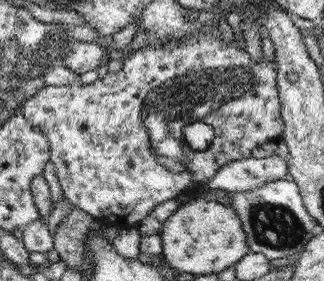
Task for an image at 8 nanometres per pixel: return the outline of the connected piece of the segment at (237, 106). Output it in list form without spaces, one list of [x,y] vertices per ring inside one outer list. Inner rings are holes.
[[[212,26],[209,28],[200,28],[197,32],[192,32],[183,42],[179,42],[178,40],[172,40],[171,42],[168,42],[167,45],[164,46],[148,46],[144,43],[144,47],[137,48],[135,51],[132,51],[132,53],[126,58],[124,66],[120,71],[116,73],[110,73],[108,72],[104,77],[101,79],[98,78],[93,83],[84,84],[83,82],[79,80],[74,80],[72,83],[67,83],[66,85],[46,85],[45,88],[42,88],[38,94],[34,94],[32,98],[29,98],[28,100],[24,101],[22,103],[21,111],[24,115],[24,118],[32,124],[32,128],[36,131],[42,131],[42,134],[48,138],[48,144],[50,145],[50,160],[55,165],[54,171],[56,171],[56,179],[58,179],[60,185],[62,186],[62,191],[64,191],[64,196],[68,201],[72,204],[72,207],[80,208],[81,210],[84,210],[86,213],[89,213],[90,215],[93,215],[95,218],[106,221],[108,225],[110,226],[117,226],[118,228],[123,227],[137,227],[138,223],[142,221],[155,207],[158,207],[161,203],[164,203],[165,201],[174,199],[182,192],[186,191],[187,189],[190,189],[190,187],[194,187],[196,183],[204,184],[210,180],[212,180],[212,177],[216,175],[216,173],[222,169],[223,165],[226,165],[227,163],[234,162],[234,161],[242,161],[242,159],[248,159],[251,157],[252,152],[254,152],[254,149],[258,147],[258,145],[262,143],[266,143],[268,141],[273,141],[275,139],[282,138],[284,134],[284,130],[286,125],[283,121],[283,115],[282,115],[282,101],[279,99],[279,88],[278,88],[278,75],[279,75],[279,67],[276,61],[276,55],[275,60],[268,61],[268,59],[263,59],[262,62],[256,63],[252,60],[252,57],[250,57],[250,53],[248,53],[247,50],[243,50],[242,47],[238,47],[238,41],[234,40],[234,35],[230,34],[226,30],[223,32],[223,26]],[[190,123],[206,123],[207,125],[210,125],[212,127],[212,130],[214,130],[214,141],[210,143],[210,146],[205,151],[194,151],[188,147],[188,143],[186,143],[183,135],[183,127],[190,124]]]

